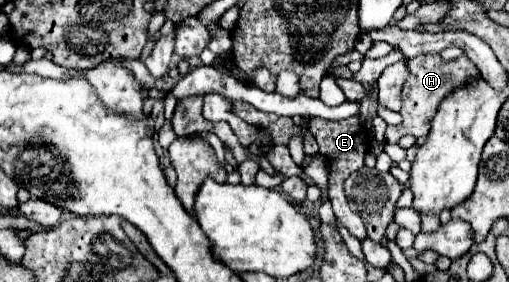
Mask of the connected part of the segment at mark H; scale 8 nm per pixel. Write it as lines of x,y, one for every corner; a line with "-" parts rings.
417,56
413,60
409,60
409,80
403,86
403,108
401,108
403,122
397,126
387,126
385,140
389,144
397,144
399,138
403,138
405,134
413,134
415,138
427,136
431,130
431,120
433,120
439,104
453,90
467,84
469,78
477,78
477,76
481,76
481,74
467,56
455,58
451,62
443,62
441,56

